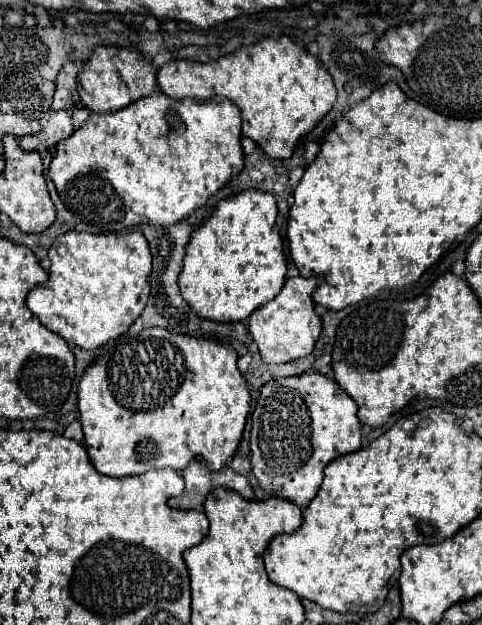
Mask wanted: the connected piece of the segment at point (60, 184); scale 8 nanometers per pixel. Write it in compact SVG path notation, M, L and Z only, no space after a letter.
M154 92L118 112L92 112L82 128L56 146L48 178L54 182L64 206L76 218L98 226L102 232L118 232L136 224L170 226L204 206L222 184L242 170L240 122L240 110L228 98L196 102L192 98L174 100L162 92Z

